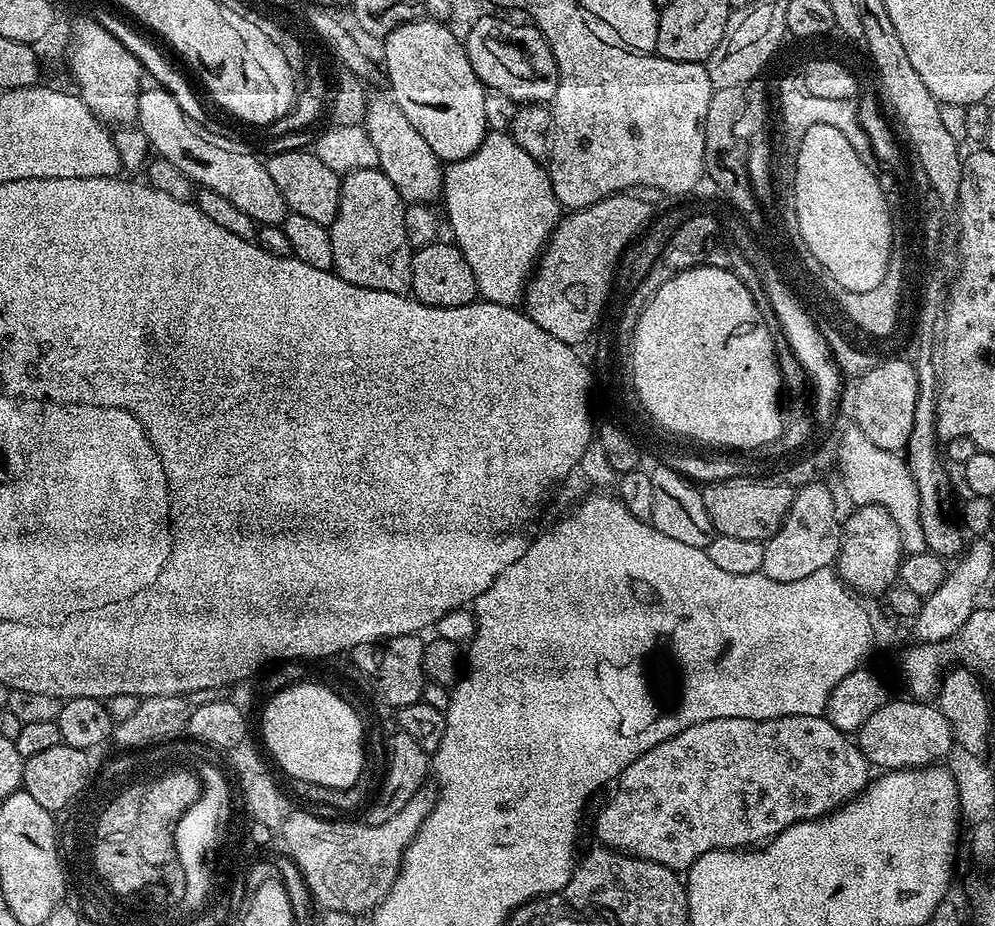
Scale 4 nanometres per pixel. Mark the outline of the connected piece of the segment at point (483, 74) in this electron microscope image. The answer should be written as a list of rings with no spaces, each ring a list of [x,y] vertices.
[[[486,14],[474,22],[466,41],[470,66],[474,66],[474,74],[478,74],[485,89],[500,92],[506,98],[510,98],[515,104],[547,105],[556,94],[556,87],[560,84],[560,75],[556,69],[556,59],[546,42],[546,38],[540,29],[533,26],[510,26],[495,14]]]

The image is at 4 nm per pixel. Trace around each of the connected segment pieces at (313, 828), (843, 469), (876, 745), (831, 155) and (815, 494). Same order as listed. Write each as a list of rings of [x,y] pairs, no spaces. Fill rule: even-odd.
[[[428,786],[420,788],[418,794],[414,794],[414,798],[410,798],[410,802],[406,802],[406,806],[390,818],[390,822],[382,822],[382,826],[363,822],[351,824],[348,820],[323,820],[312,810],[292,810],[280,827],[280,840],[287,857],[296,856],[292,864],[295,870],[300,871],[308,892],[315,890],[320,900],[332,905],[332,908],[366,908],[379,900],[381,893],[392,883],[396,864],[402,866],[404,852],[430,814],[433,803],[433,789]]]
[[[859,432],[841,433],[839,435],[840,445],[836,448],[836,460],[840,463],[840,480],[844,483],[844,492],[853,500],[853,505],[880,504],[887,508],[890,518],[898,522],[898,532],[904,543],[905,553],[916,553],[925,551],[928,543],[922,532],[922,518],[920,517],[920,499],[918,498],[918,486],[914,486],[914,478],[908,469],[908,461],[901,453],[878,450],[870,442],[870,438]]]
[[[911,698],[889,699],[880,709],[866,718],[858,731],[860,753],[876,770],[922,768],[943,761],[953,751],[954,741],[950,722],[932,702]]]
[[[810,126],[802,138],[801,148],[794,161],[796,167],[797,218],[801,219],[801,236],[812,244],[812,254],[834,276],[835,281],[850,290],[866,290],[884,273],[884,204],[878,202],[882,190],[876,172],[858,158],[848,136],[834,126]]]
[[[813,482],[803,485],[793,495],[783,526],[764,544],[760,571],[766,578],[774,578],[774,582],[798,582],[798,578],[810,578],[814,570],[832,568],[837,563],[842,516],[836,513],[836,500],[831,490],[821,484]]]

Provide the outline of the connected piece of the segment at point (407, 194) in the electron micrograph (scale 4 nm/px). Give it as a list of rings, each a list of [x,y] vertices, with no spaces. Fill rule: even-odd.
[[[391,95],[368,96],[368,108],[365,110],[362,125],[370,134],[374,148],[378,150],[378,167],[381,172],[394,182],[394,190],[408,204],[427,204],[441,199],[444,186],[444,168],[441,160],[436,157],[434,150],[414,126],[406,119],[406,114],[398,107]]]

